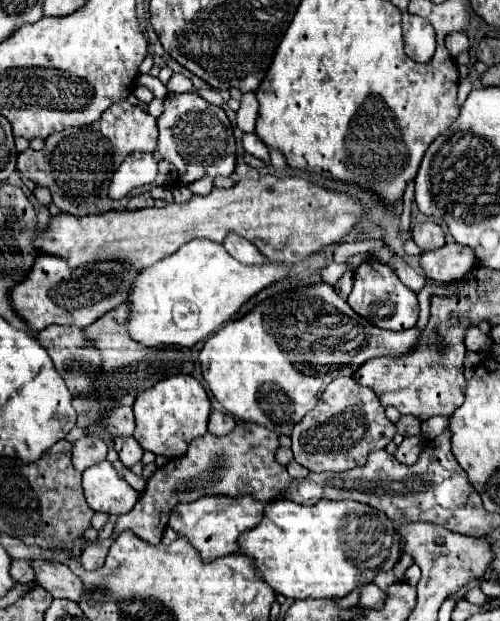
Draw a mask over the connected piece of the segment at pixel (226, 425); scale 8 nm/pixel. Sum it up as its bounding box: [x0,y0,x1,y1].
[209,412,235,436]

